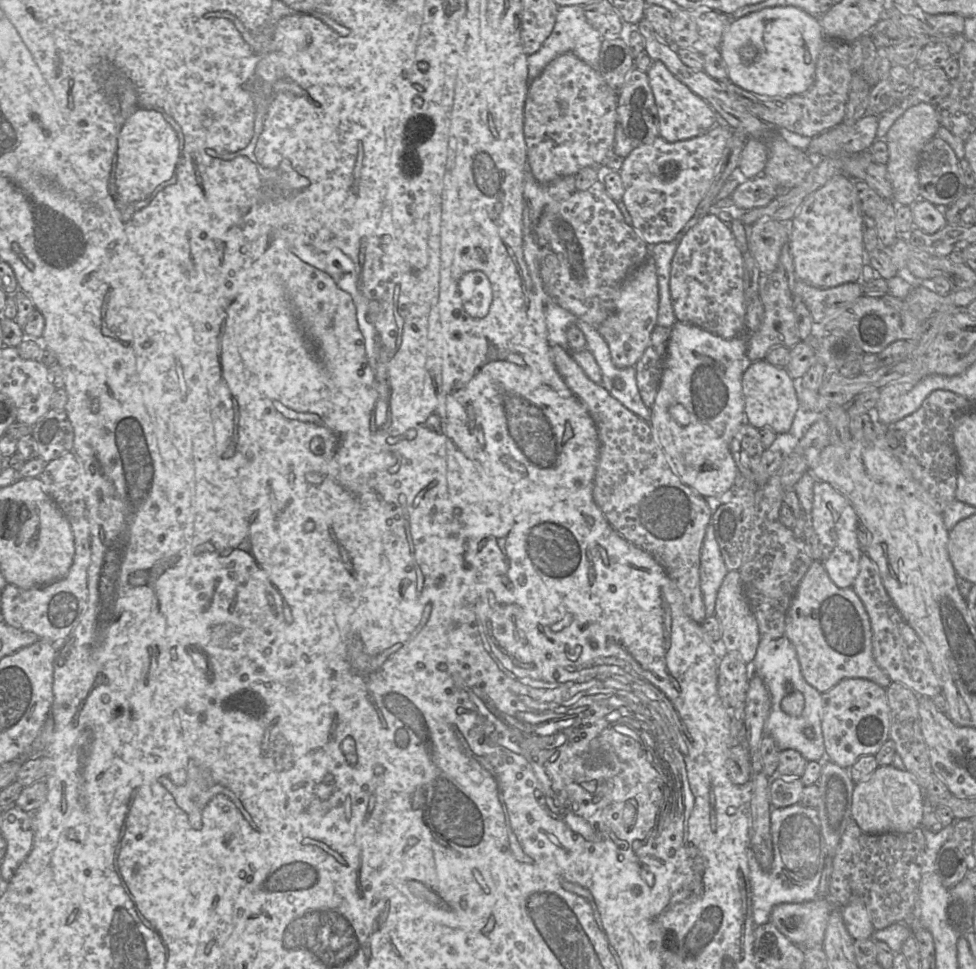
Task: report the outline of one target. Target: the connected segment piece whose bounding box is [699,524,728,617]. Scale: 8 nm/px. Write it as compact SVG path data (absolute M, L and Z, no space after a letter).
M709 524L700 553L700 587L706 616L715 614L718 590L728 573L715 538L713 526Z

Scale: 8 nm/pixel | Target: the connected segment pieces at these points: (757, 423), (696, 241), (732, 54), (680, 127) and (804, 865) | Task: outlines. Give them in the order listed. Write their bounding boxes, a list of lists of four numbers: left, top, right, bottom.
[[742,359,800,434],[669,214,745,339],[719,6,825,97],[647,61,720,142],[748,804,826,926]]

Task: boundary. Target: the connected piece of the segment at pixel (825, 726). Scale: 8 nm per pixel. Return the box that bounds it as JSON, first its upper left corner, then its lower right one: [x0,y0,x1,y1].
[822,678,890,770]

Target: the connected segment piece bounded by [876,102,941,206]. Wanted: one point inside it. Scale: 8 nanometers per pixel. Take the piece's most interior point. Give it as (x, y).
(918, 124)

